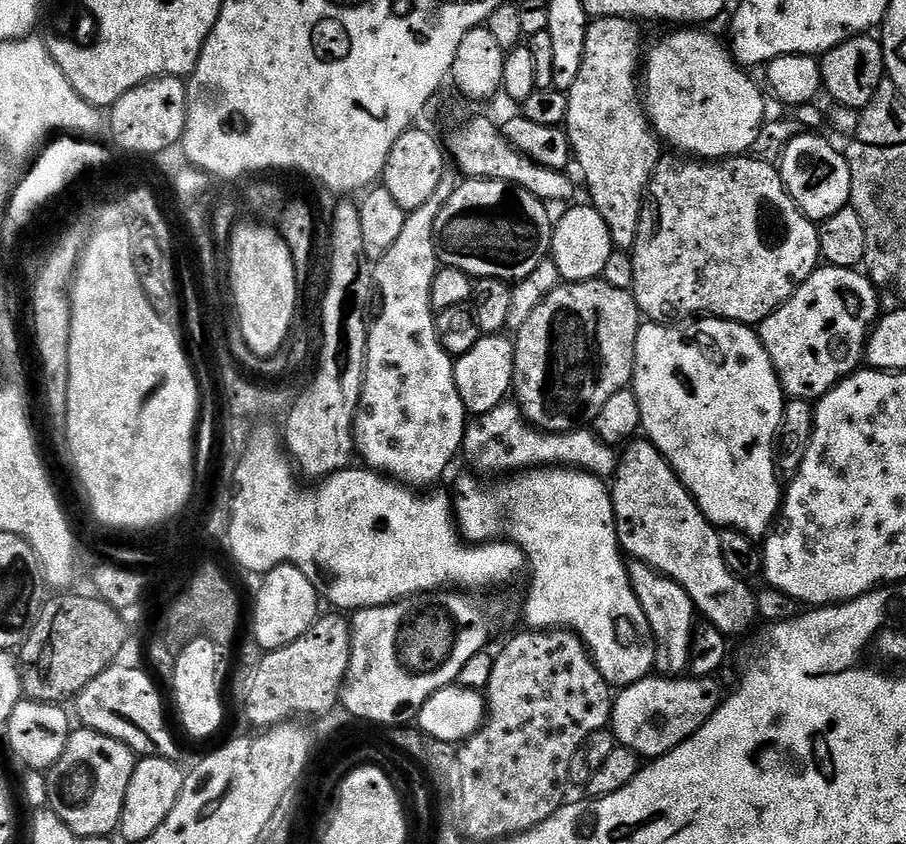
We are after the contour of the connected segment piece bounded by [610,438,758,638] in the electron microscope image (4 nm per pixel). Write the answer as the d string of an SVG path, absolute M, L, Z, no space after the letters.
M647 438L633 439L631 443L619 453L615 473L610 480L610 491L612 493L614 514L616 515L616 536L620 539L621 549L623 549L633 561L641 564L648 564L655 572L661 572L663 576L669 576L678 586L682 586L682 590L686 590L686 594L688 595L693 609L695 609L699 615L701 612L701 614L704 615L703 619L707 621L707 623L712 624L713 627L717 628L720 632L724 633L726 637L733 638L733 636L740 636L748 631L754 620L757 621L758 618L755 591L751 591L749 589L751 587L745 581L737 578L730 570L730 566L726 566L726 558L722 558L722 550L720 549L720 532L716 525L711 524L709 520L705 518L702 514L702 510L696 504L694 497L684 488L684 483L676 477L675 470L668 465L666 458L652 445L651 440Z

